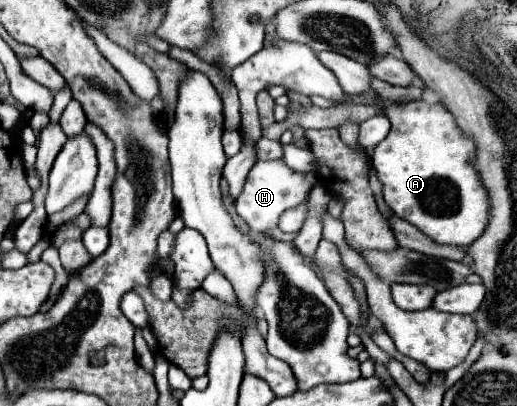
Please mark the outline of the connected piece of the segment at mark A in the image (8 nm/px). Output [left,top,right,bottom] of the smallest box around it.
[363,90,491,247]

